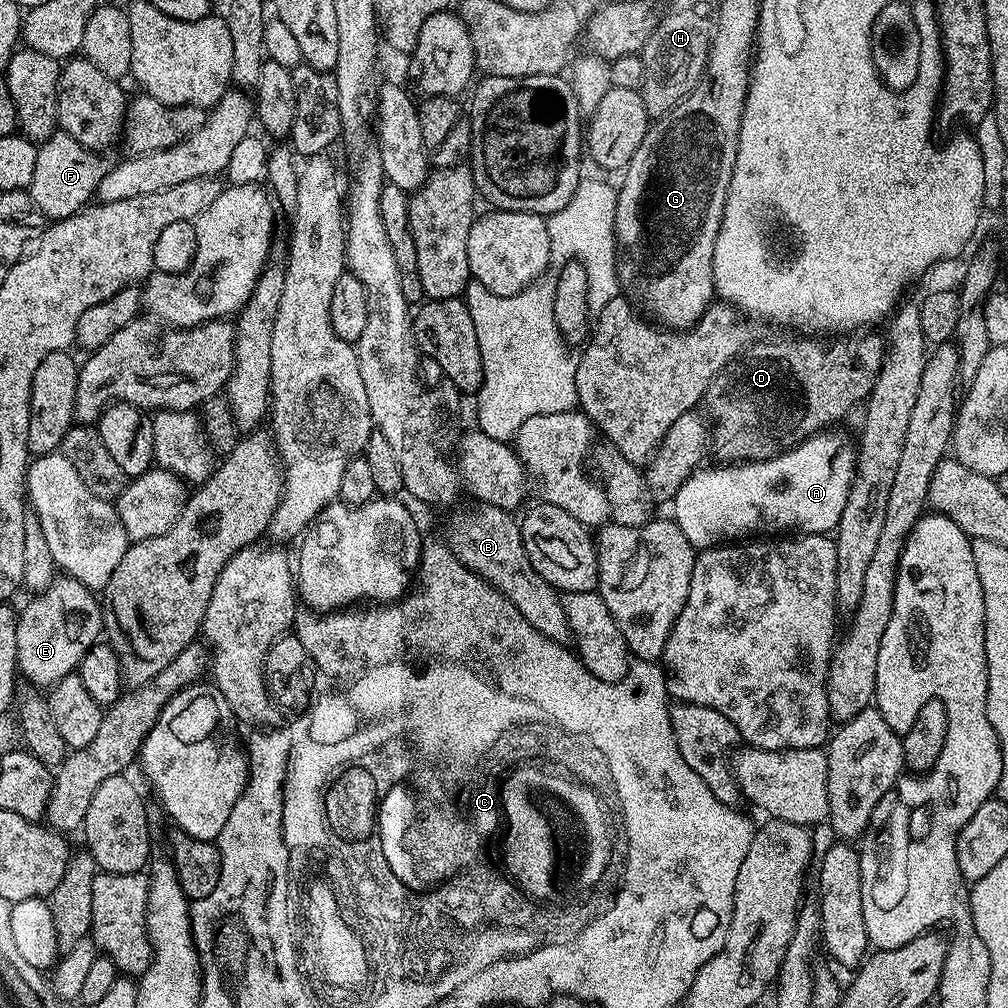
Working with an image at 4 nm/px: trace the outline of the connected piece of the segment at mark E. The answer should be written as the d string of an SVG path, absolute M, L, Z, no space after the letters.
M60 574L45 592L31 597L24 612L22 608L16 621L16 666L27 683L48 690L79 669L80 659L102 636L102 604L92 596L93 589Z

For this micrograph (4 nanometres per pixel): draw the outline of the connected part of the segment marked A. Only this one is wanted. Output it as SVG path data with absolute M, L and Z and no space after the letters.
M825 430L801 440L787 452L779 452L768 460L728 462L724 468L697 467L692 475L682 482L671 501L671 515L676 525L686 534L693 548L703 550L745 538L760 538L765 534L807 534L819 536L831 533L842 518L846 498L850 494L852 480L856 477L858 448L844 432Z

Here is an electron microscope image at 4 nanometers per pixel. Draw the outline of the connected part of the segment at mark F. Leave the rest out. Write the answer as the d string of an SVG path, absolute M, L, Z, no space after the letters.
M58 130L38 147L38 163L27 194L49 221L70 218L95 197L98 182L102 182L106 171L104 158L101 153L91 152L82 142L70 138L70 134Z

